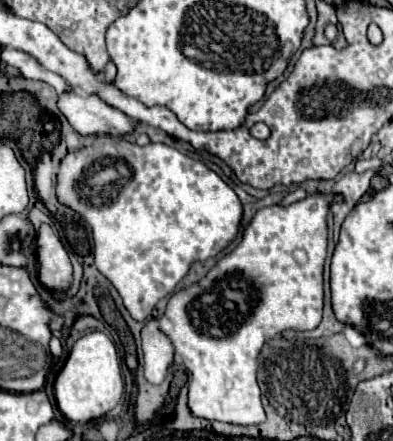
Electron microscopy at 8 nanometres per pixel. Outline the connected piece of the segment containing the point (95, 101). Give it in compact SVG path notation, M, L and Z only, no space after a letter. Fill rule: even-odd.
M72 91L60 95L58 107L80 135L126 137L136 133L136 123L120 109L106 105L100 97Z

